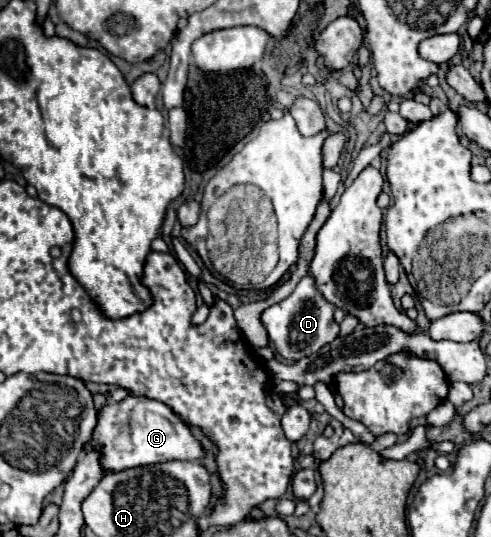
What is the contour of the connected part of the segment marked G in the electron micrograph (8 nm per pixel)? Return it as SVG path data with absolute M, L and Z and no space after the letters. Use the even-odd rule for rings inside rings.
M126 396L122 402L106 404L98 414L98 424L84 450L100 450L100 466L104 474L126 468L148 466L168 460L198 460L204 456L190 428L162 402L150 398Z

